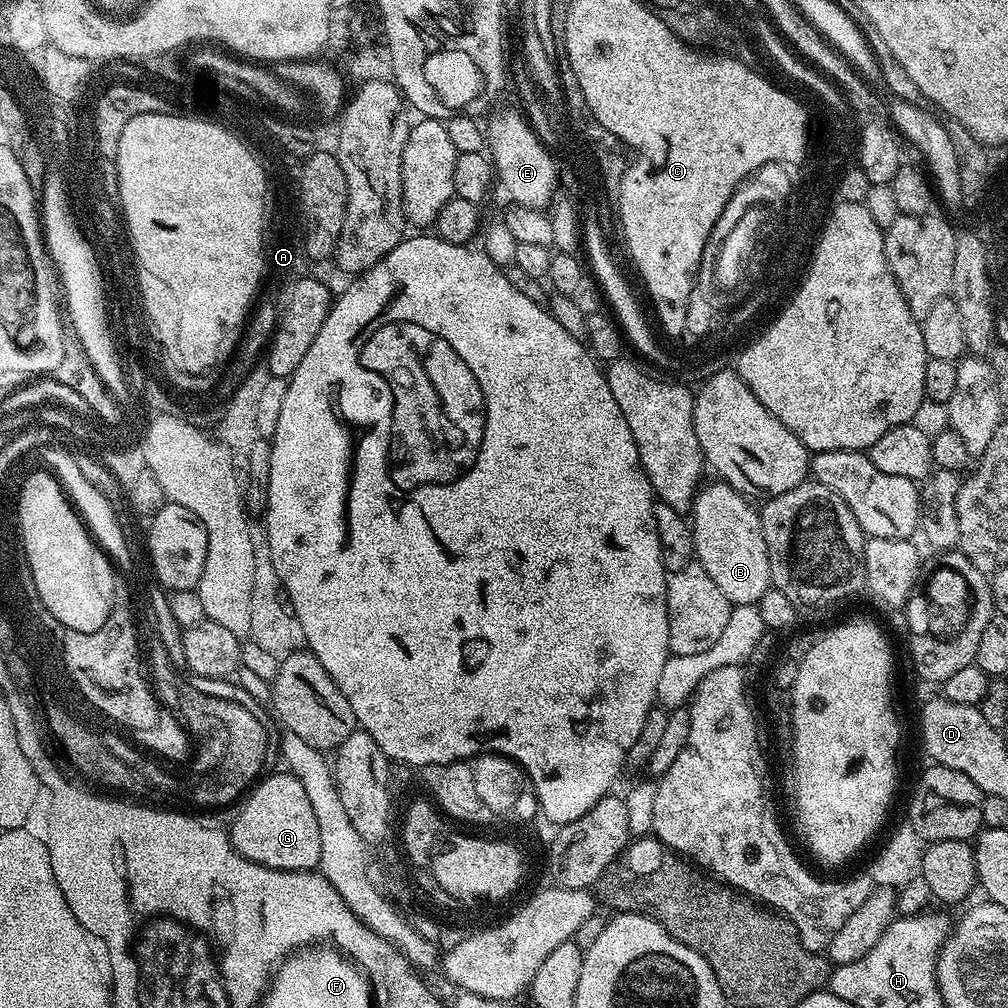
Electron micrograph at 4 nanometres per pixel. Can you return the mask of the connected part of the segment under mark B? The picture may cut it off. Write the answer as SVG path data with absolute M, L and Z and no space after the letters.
M723 482L716 484L705 483L696 494L696 499L690 509L690 523L692 537L696 547L695 559L710 574L710 579L718 585L718 590L726 594L730 603L735 605L752 604L759 605L762 594L766 594L772 583L770 574L770 558L766 550L766 538L762 538L762 522L759 511L754 507L749 497L743 492L737 492L735 488Z

